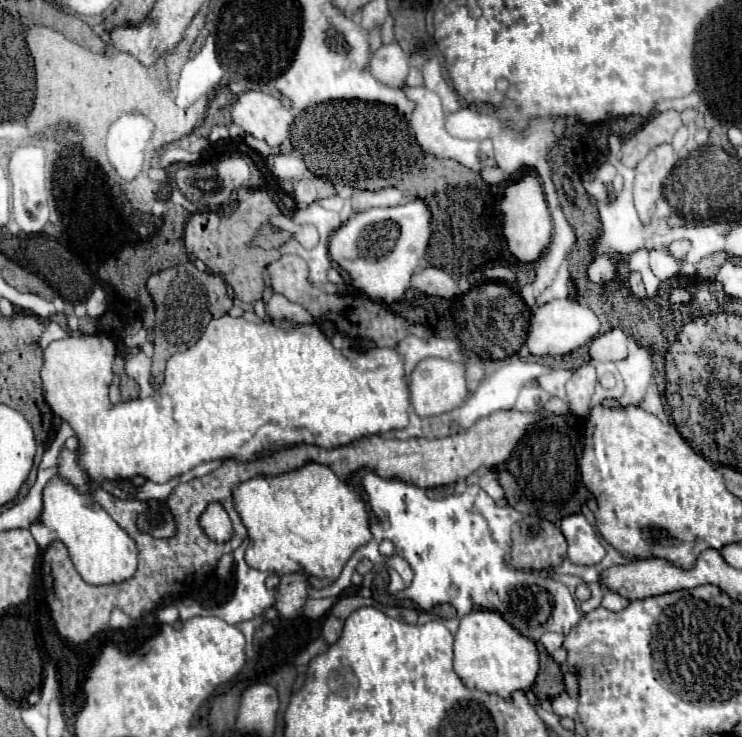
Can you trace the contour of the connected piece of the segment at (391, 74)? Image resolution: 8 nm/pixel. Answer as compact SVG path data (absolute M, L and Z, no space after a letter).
M394 42L380 46L370 62L370 72L388 86L404 86L410 68L410 56Z

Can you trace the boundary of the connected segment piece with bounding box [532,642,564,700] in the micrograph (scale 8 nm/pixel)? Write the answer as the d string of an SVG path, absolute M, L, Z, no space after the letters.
M538 642L540 648L540 674L536 678L536 684L532 688L532 692L542 700L542 692L546 694L546 698L556 698L564 692L564 680L562 680L562 670L560 664L544 650L544 646Z

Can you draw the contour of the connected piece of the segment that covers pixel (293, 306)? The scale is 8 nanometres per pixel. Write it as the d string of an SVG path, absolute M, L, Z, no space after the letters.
M274 294L268 302L266 302L266 314L272 320L290 320L294 324L314 324L314 318L310 316L310 312L306 308L302 308L296 302L286 300L280 294Z

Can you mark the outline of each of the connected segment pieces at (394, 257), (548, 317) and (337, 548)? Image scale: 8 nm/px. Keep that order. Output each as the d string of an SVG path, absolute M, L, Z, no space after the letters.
M422 200L394 208L370 208L354 214L330 236L330 258L344 268L352 286L366 298L392 304L410 290L410 278L430 240L430 210Z
M552 300L552 302L542 304L534 312L530 328L528 328L526 346L530 354L534 356L546 356L546 354L562 356L568 350L576 350L584 346L588 340L592 340L594 336L598 336L598 330L600 330L600 322L588 306L582 306L576 300Z
M306 462L302 468L278 476L254 476L238 484L232 496L236 512L248 530L248 566L278 576L304 572L322 580L322 584L312 584L314 588L330 586L340 576L352 552L372 538L362 496L318 462Z

